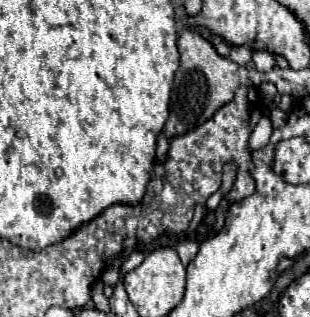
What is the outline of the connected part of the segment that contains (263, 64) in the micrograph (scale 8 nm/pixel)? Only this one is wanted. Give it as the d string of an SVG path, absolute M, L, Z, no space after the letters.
M259 50L259 52L253 54L253 62L255 62L255 66L259 70L265 70L267 72L269 68L275 66L275 56L271 52L267 52L267 50Z

